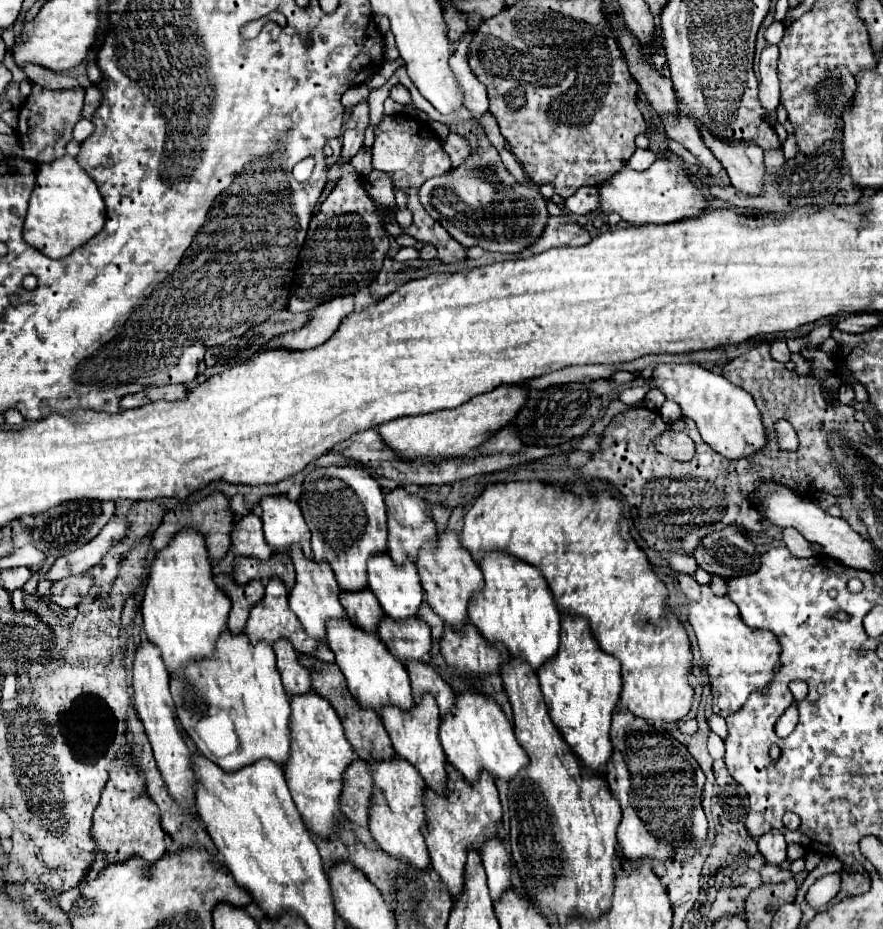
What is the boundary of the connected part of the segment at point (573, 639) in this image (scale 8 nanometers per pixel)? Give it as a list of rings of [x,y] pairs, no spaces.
[[[561,615],[561,643],[559,653],[539,669],[541,691],[549,707],[549,715],[571,745],[577,757],[593,771],[601,773],[611,757],[611,713],[617,707],[621,693],[621,667],[619,659],[605,653],[591,633],[589,621],[579,615]]]

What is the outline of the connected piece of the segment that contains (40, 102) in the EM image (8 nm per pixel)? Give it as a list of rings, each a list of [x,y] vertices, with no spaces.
[[[33,85],[31,95],[19,111],[19,141],[23,147],[23,157],[35,163],[49,163],[61,155],[65,155],[65,145],[73,139],[71,129],[81,119],[83,109],[83,89],[73,91],[49,91],[39,85]]]

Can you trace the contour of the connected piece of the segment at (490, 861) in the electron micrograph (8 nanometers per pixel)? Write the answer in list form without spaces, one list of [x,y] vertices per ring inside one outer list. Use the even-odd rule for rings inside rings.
[[[499,835],[489,837],[483,843],[481,849],[481,859],[483,859],[483,867],[487,871],[487,879],[489,879],[489,891],[493,901],[497,901],[501,897],[503,891],[507,891],[511,887],[511,863],[509,863],[509,853],[503,847],[503,841]]]

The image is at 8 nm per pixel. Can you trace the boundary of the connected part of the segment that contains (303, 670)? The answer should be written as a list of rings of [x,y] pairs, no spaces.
[[[281,639],[281,641],[275,641],[273,649],[277,655],[277,669],[281,673],[281,681],[283,681],[285,691],[289,695],[307,693],[311,689],[311,679],[309,679],[311,675],[309,675],[307,667],[299,665],[293,645],[287,639]]]

